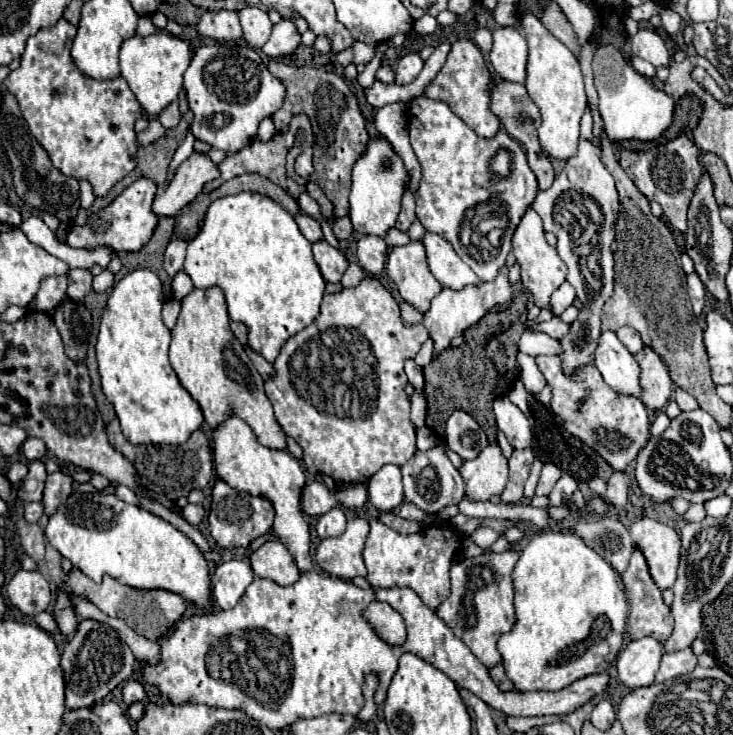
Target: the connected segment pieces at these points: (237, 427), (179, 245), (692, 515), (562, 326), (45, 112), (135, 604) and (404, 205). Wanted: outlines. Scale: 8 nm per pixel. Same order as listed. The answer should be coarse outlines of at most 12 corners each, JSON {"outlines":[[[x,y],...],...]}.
{"outlines":[[[245,421],[213,431],[217,477],[273,503],[273,535],[311,571],[307,483],[287,451]],[[173,237],[165,251],[169,277],[183,271],[187,241]],[[692,504],[682,516],[687,522],[706,517],[703,504]],[[559,317],[539,323],[533,329],[547,333],[549,337],[563,339],[571,329]],[[73,25],[27,39],[3,87],[53,165],[97,197],[137,165],[127,81],[73,63]],[[79,569],[73,593],[157,641],[181,619],[185,601],[171,591],[123,587],[109,575],[93,583]],[[407,189],[395,227],[407,231],[415,221],[415,195]]]}

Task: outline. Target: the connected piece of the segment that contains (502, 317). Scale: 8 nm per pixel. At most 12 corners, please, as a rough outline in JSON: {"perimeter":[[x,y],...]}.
{"perimeter":[[527,293],[467,329],[425,369],[427,421],[443,441],[451,411],[467,411],[497,443],[499,371],[485,341],[511,327]]}

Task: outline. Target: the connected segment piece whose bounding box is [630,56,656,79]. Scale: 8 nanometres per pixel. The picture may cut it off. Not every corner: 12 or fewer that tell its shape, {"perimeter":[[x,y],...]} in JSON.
{"perimeter":[[637,56],[630,62],[638,73],[651,79],[656,68]]}

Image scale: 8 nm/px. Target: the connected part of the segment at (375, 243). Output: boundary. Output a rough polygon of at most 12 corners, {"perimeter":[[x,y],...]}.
{"perimeter":[[365,235],[357,241],[357,261],[379,275],[389,247],[383,237]]}

